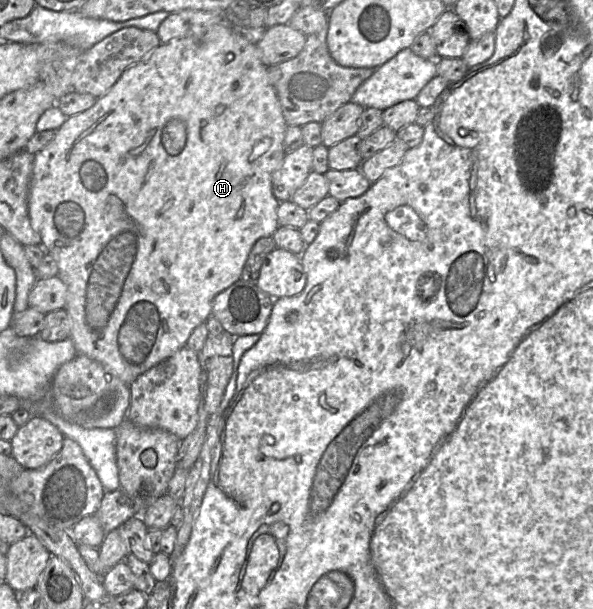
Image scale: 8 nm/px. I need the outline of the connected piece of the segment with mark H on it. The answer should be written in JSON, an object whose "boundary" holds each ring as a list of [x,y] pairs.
{"boundary":[[[223,21],[211,26],[202,37],[185,37],[172,39],[168,43],[161,43],[146,58],[126,69],[116,84],[103,96],[97,98],[96,103],[89,109],[68,117],[63,125],[56,131],[55,137],[42,150],[37,152],[34,159],[32,179],[29,188],[28,211],[32,228],[40,235],[41,244],[45,254],[50,254],[58,265],[58,277],[67,287],[67,301],[64,309],[67,311],[71,322],[70,339],[76,353],[84,355],[102,364],[113,375],[118,376],[124,383],[131,385],[141,374],[157,364],[163,362],[176,351],[185,346],[191,332],[212,315],[212,302],[214,297],[233,283],[241,279],[242,269],[255,242],[262,238],[272,236],[279,227],[277,209],[280,202],[273,194],[272,174],[281,165],[286,153],[284,138],[288,124],[282,113],[281,105],[274,88],[269,82],[267,66],[262,62],[260,52],[254,40],[234,29]]]}

